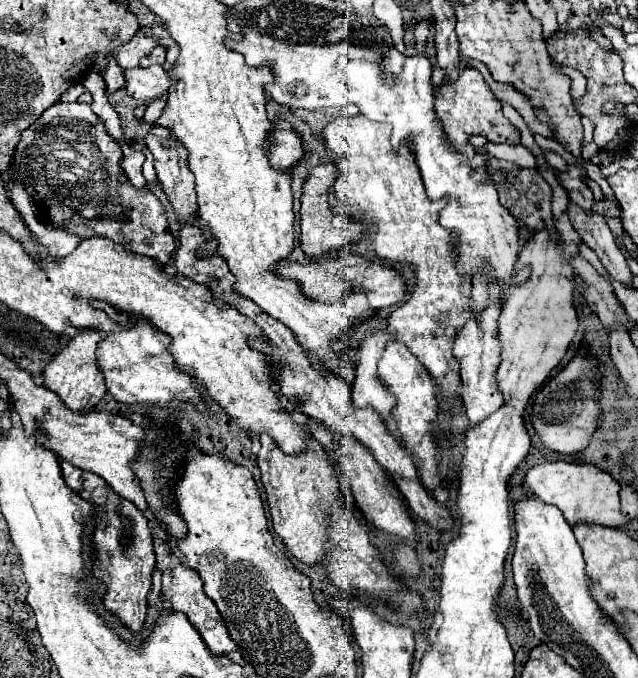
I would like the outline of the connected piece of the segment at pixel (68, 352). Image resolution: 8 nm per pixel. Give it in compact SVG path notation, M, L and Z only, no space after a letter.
M97 329L81 331L77 337L73 337L67 343L65 349L61 349L55 355L55 359L43 371L45 387L55 391L71 411L91 411L107 393L105 377L103 377L103 371L99 369L97 357L95 357L95 349L103 339L105 339L105 335L99 333Z

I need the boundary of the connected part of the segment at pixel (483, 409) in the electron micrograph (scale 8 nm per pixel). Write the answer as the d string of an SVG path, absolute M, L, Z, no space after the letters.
M485 263L481 267L483 277L487 277L487 289L489 289L489 305L483 307L477 315L471 315L471 319L461 327L461 331L455 337L453 345L453 357L459 361L461 369L461 381L463 381L463 405L467 409L467 417L471 423L479 423L487 415L495 411L495 407L501 407L501 395L497 395L497 387L493 387L493 371L497 369L497 317L501 311L501 283L495 279L493 267Z

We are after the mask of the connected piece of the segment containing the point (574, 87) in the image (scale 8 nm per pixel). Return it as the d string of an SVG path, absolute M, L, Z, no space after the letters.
M565 69L565 73L571 77L571 97L581 97L585 93L585 77L575 69Z

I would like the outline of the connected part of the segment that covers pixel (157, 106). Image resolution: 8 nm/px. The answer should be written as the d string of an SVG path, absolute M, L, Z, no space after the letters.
M163 98L155 99L155 101L152 101L146 108L142 122L154 124L156 118L162 115L165 106L166 100Z

